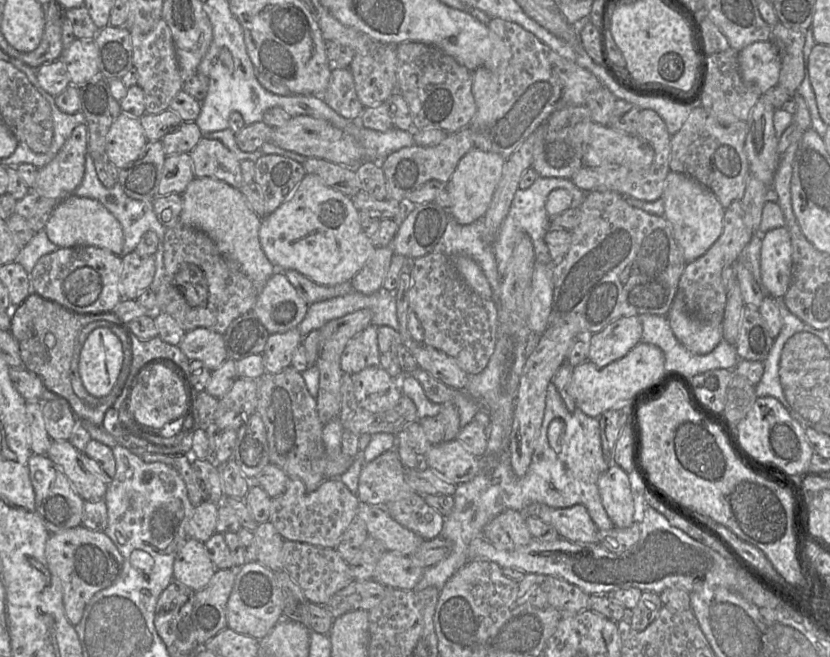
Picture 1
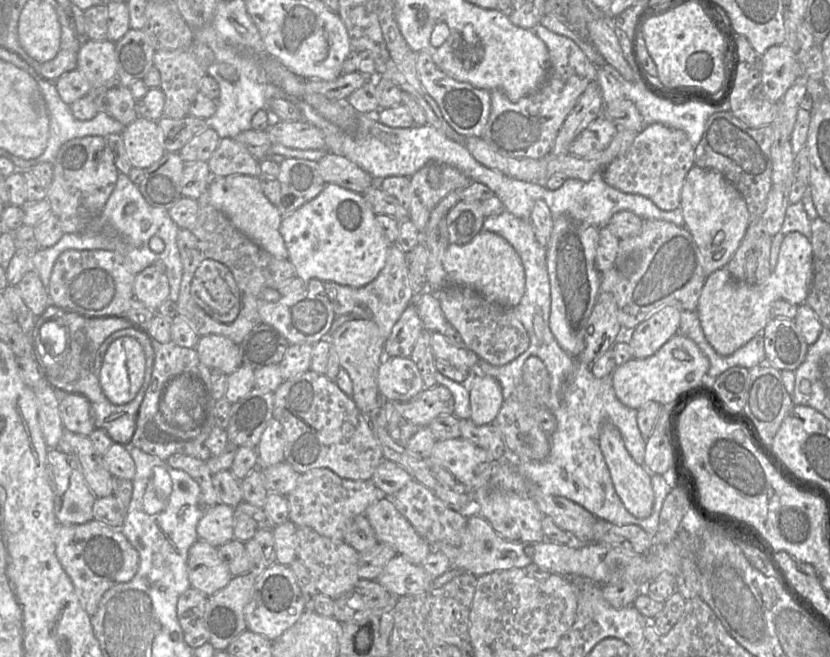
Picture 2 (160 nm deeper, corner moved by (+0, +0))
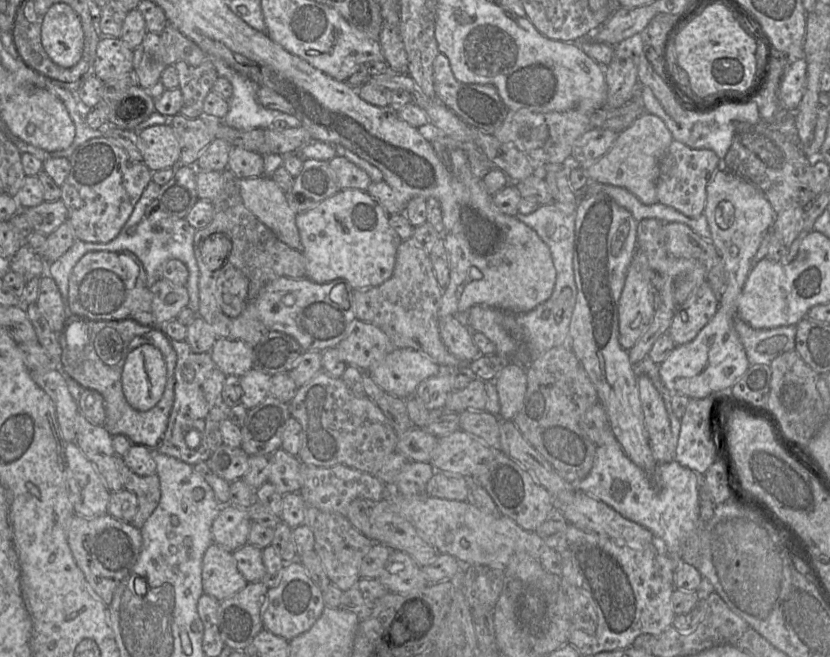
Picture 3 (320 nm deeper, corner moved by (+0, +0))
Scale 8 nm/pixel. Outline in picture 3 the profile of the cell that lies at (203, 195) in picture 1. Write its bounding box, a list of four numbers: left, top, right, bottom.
[240,175,302,250]

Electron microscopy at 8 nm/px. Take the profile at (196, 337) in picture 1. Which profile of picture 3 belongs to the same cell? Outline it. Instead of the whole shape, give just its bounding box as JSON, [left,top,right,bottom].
[209,338,253,377]

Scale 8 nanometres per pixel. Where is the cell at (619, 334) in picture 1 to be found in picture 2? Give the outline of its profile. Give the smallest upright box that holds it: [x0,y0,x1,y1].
[627,306,682,359]

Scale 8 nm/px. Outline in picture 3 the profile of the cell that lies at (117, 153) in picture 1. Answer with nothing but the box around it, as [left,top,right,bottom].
[136,124,180,172]

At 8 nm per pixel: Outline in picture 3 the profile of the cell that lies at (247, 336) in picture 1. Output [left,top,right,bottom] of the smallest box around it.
[253,333,305,376]

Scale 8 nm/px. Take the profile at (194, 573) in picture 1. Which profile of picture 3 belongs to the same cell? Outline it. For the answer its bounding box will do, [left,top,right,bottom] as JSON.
[202,542,247,601]

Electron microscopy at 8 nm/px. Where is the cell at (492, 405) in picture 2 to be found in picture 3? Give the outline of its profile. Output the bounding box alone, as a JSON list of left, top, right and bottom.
[492,362,527,420]

